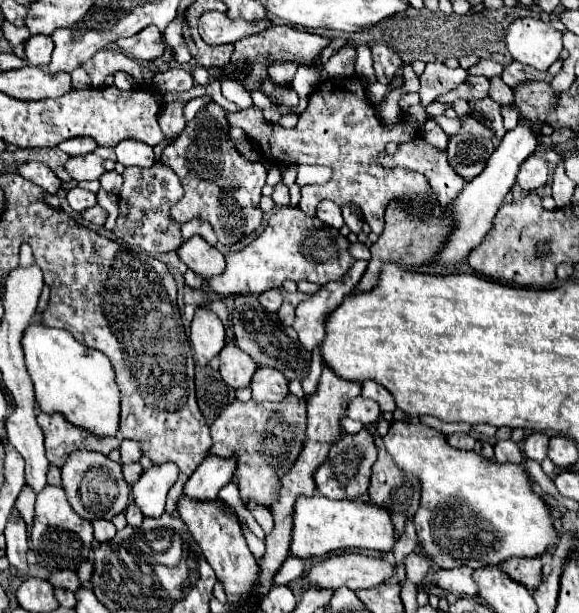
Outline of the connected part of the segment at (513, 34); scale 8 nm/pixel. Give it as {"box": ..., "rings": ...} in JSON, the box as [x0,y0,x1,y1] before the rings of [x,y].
{"box":[505,16,563,70],"rings":[[[531,16],[517,18],[509,26],[505,44],[517,62],[529,64],[537,70],[547,70],[555,60],[559,60],[563,50],[561,32],[541,18]]]}

